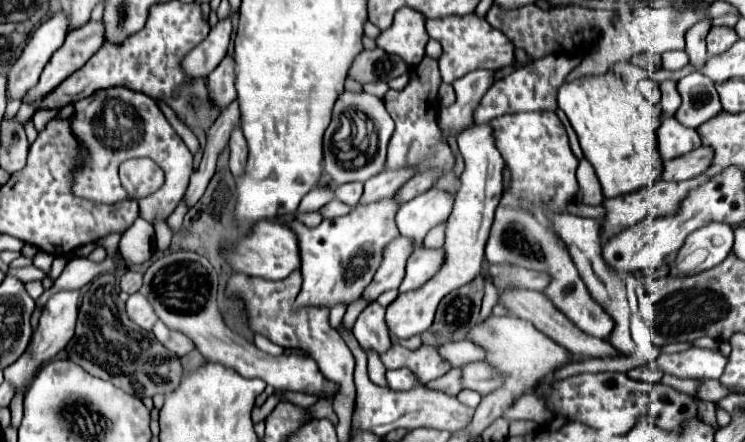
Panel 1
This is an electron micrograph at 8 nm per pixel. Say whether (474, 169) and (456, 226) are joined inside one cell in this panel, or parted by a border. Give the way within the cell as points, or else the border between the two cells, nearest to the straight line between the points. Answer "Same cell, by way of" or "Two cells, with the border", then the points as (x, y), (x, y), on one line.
Same cell, by way of (470, 198)

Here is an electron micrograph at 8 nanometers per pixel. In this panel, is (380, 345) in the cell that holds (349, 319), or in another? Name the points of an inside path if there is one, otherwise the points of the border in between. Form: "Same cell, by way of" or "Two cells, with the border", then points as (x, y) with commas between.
Two cells, with the border (352, 331), (353, 327), (355, 326), (355, 323), (357, 322), (357, 319), (359, 318), (359, 315), (370, 304), (372, 304), (372, 302)

